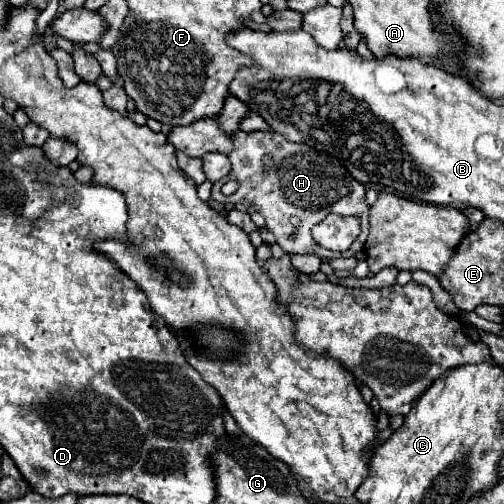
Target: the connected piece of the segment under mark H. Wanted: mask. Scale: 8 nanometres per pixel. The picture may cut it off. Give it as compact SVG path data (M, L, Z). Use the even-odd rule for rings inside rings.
M238 131L234 133L234 145L236 149L228 155L232 161L232 171L226 177L240 181L240 187L234 195L224 197L220 193L220 187L224 185L224 179L216 181L212 187L212 199L220 203L236 203L236 201L248 201L250 205L258 207L258 213L266 217L266 227L274 233L276 243L288 251L288 253L304 253L304 255L320 255L322 259L340 259L340 257L354 257L356 251L360 251L366 243L370 223L370 207L366 203L366 189L362 183L358 183L346 167L342 167L340 161L332 159L326 161L320 153L314 153L312 147L300 145L300 143L290 143L282 135L274 131L256 131L256 133L246 133ZM270 153L274 157L274 165L268 171L268 175L262 171L262 157ZM330 213L340 213L340 215L358 215L362 233L356 239L356 243L346 251L346 253L336 253L318 247L318 243L312 239L312 227L318 225L326 215ZM290 217L298 217L302 225L294 229L290 225Z

